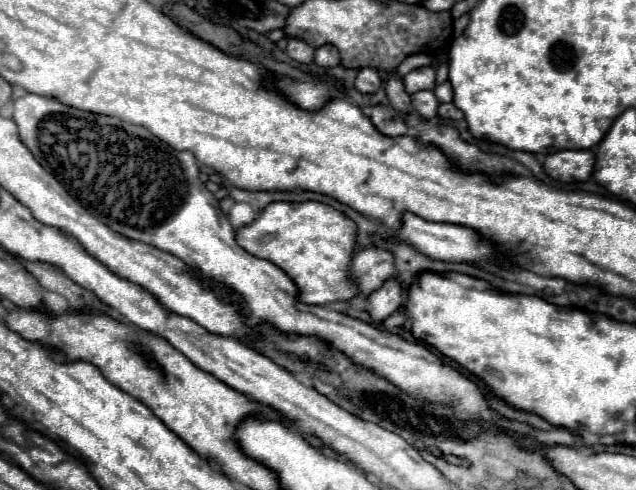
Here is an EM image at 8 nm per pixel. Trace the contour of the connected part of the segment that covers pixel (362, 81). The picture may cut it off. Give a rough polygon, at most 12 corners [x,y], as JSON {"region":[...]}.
{"region":[[361,68],[355,88],[373,94],[381,88],[381,76],[375,68]]}

